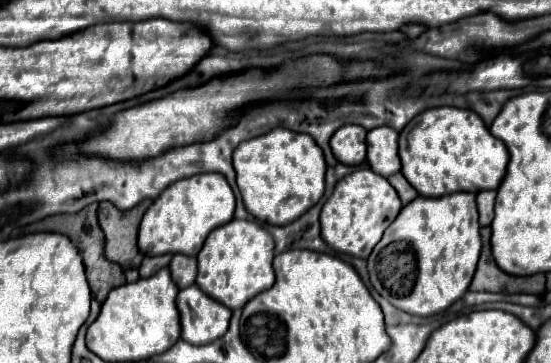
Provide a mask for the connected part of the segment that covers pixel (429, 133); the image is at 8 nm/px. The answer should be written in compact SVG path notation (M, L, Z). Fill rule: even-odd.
M433 107L413 117L399 133L399 157L401 173L423 197L497 189L509 161L505 143L489 133L483 119L475 111L459 107Z

